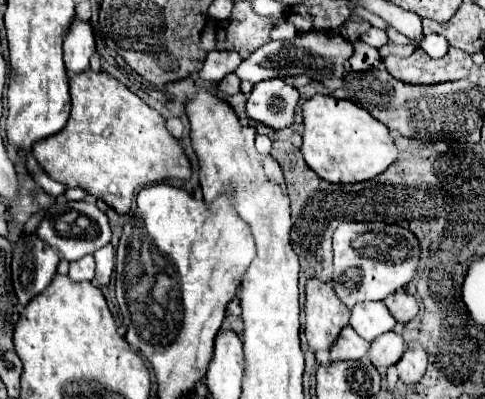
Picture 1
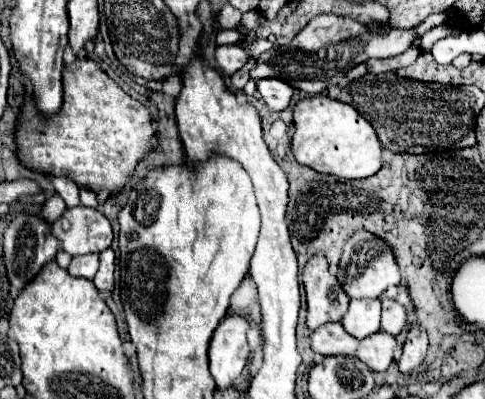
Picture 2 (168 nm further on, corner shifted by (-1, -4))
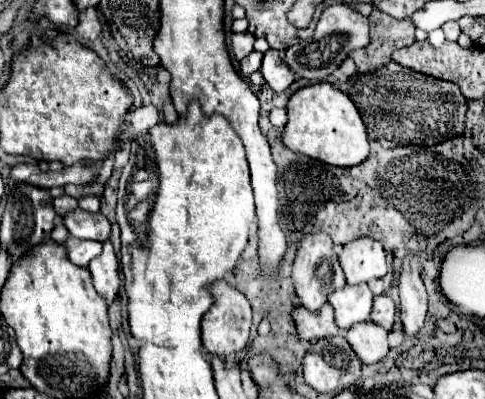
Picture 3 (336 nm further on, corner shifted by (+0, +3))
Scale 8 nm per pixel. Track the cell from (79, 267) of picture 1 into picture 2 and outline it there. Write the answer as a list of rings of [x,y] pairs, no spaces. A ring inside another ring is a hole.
[[[77,255],[71,259],[67,271],[75,277],[85,277],[85,279],[93,279],[95,273],[99,269],[99,255]]]

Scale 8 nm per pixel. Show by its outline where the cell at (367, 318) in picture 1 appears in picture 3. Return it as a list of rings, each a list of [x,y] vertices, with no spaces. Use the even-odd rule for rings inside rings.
[[[346,284],[342,290],[332,292],[328,302],[334,308],[336,324],[342,330],[348,330],[358,322],[370,320],[372,292],[366,284],[358,284],[358,286],[348,286]]]

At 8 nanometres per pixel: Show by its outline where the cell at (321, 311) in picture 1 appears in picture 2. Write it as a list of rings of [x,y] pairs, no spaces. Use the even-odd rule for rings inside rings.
[[[323,253],[313,255],[303,269],[303,287],[307,297],[307,327],[315,331],[329,321],[341,321],[347,311],[349,297],[339,281],[329,273]]]

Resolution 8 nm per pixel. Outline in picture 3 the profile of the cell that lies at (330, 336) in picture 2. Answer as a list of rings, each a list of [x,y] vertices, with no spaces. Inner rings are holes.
[[[324,304],[318,312],[310,312],[304,306],[296,306],[292,318],[298,328],[298,338],[308,342],[318,342],[320,338],[330,338],[342,334],[342,330],[334,324],[334,312],[330,304]]]

